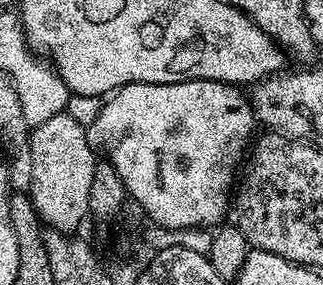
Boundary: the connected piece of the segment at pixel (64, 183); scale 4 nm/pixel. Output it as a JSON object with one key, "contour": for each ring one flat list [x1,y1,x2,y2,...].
{"contour":[[63,112,35,125,30,142,32,176,28,193,38,217,51,229,75,231,88,204,85,193,90,189,98,161,85,125]]}

